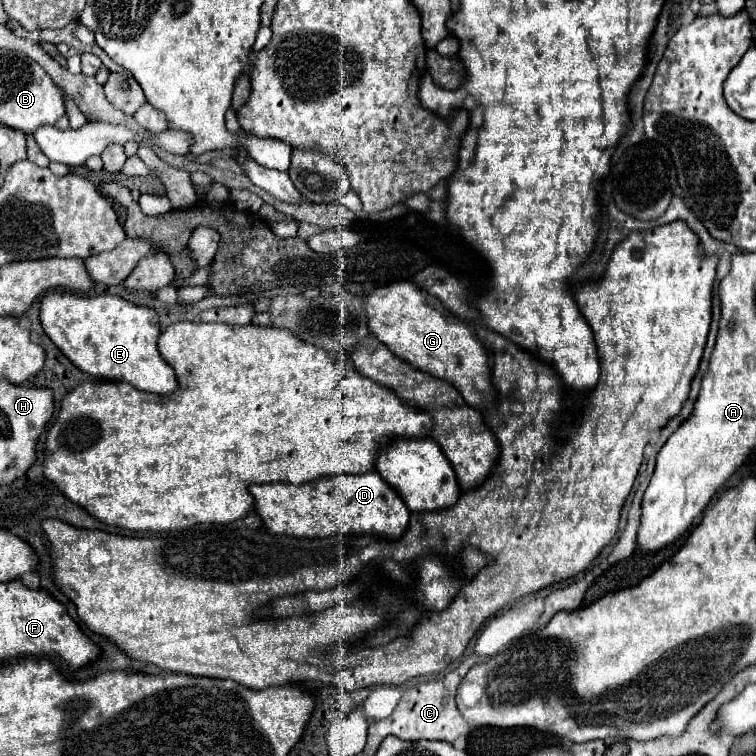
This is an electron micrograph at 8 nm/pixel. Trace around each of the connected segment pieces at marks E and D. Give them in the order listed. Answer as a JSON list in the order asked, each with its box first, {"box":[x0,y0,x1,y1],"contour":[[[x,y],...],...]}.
[{"box":[40,292,176,394],"contour":[[[48,292],[40,300],[40,324],[54,346],[82,372],[112,382],[128,382],[150,394],[170,394],[176,388],[174,370],[162,360],[156,342],[160,336],[158,314],[120,296],[78,296]]]},{"box":[248,472,410,538],"contour":[[[376,472],[354,476],[326,476],[300,486],[276,482],[252,484],[248,488],[254,498],[256,512],[272,534],[286,534],[296,538],[325,538],[336,534],[376,532],[388,538],[396,538],[406,530],[410,520],[410,512],[404,500],[400,500],[400,494],[392,486],[388,486]]]}]

